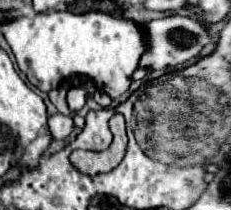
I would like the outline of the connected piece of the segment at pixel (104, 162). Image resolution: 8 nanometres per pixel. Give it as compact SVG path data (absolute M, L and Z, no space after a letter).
M113 114L109 120L109 128L113 132L113 144L105 152L83 152L83 154L71 154L71 164L89 176L111 172L123 158L127 148L127 134L125 134L125 120L123 114Z

